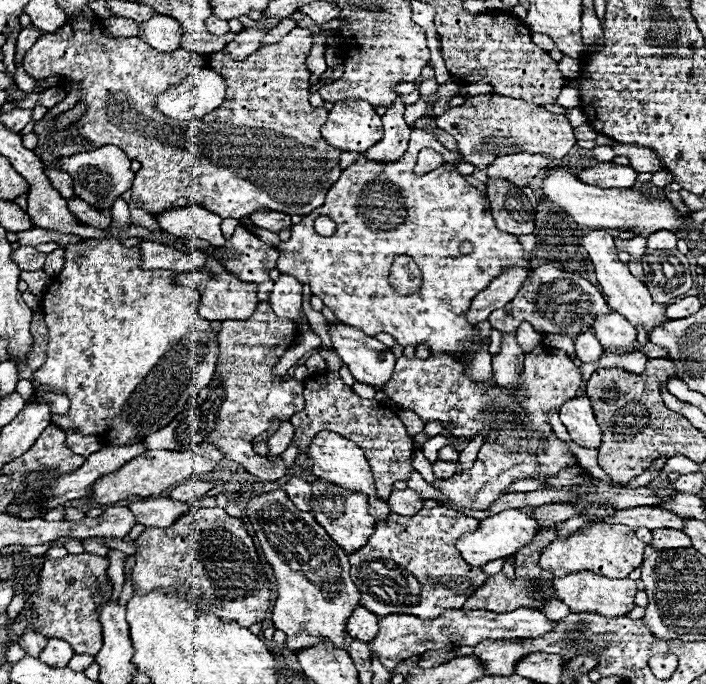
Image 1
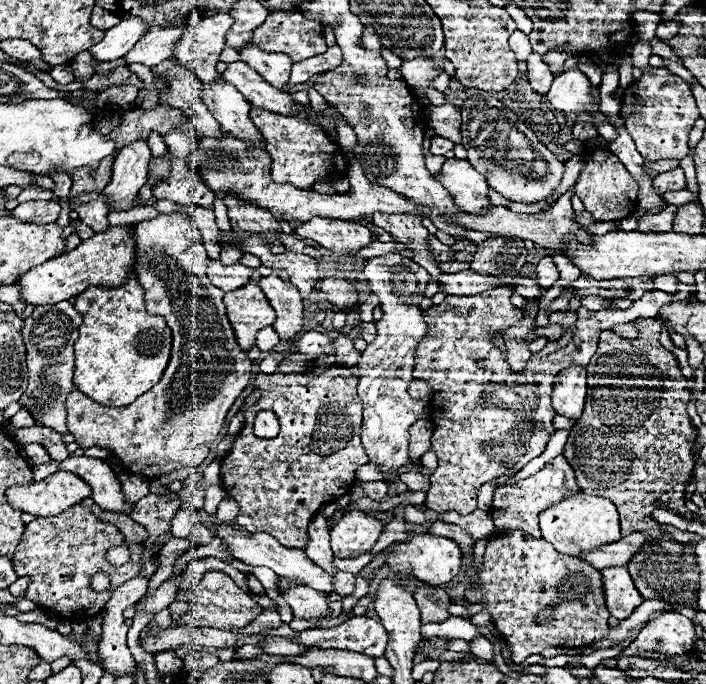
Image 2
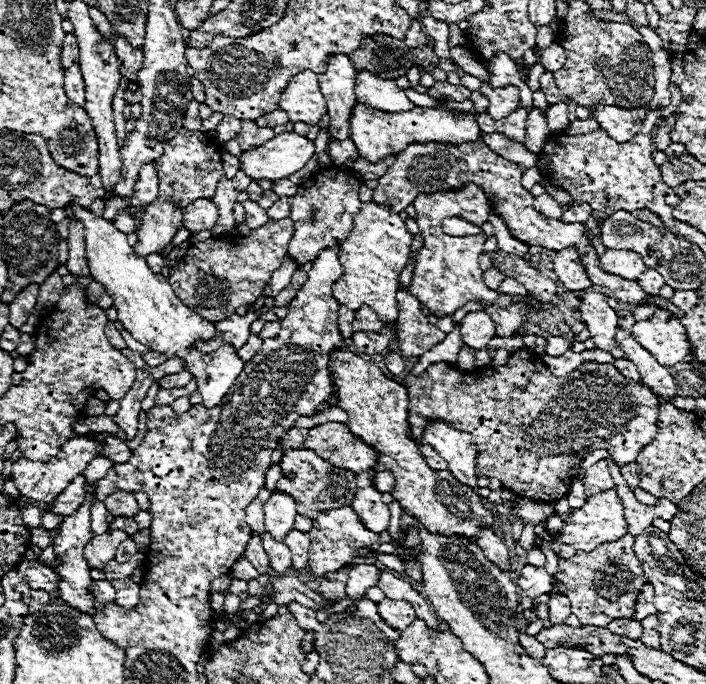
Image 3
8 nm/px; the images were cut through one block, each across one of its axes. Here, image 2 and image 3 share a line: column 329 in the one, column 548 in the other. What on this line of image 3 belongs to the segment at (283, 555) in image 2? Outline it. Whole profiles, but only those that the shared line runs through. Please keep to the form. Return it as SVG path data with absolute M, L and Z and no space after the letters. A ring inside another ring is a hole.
M526 564L518 576L516 576L516 584L530 596L536 598L540 594L548 594L552 590L552 582L554 578L546 572L546 568L540 566L530 566Z

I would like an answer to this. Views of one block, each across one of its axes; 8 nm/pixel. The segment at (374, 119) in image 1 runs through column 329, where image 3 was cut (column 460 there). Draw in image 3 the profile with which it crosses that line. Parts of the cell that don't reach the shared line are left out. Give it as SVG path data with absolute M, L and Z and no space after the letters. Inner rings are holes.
M356 102L350 118L350 140L356 144L358 154L362 158L368 158L370 162L378 162L380 158L394 152L398 154L412 142L462 144L462 142L476 140L480 136L482 132L474 122L472 112L462 112L460 116L454 116L454 112L448 112L444 106L438 106L438 108L414 106L408 112L382 112Z

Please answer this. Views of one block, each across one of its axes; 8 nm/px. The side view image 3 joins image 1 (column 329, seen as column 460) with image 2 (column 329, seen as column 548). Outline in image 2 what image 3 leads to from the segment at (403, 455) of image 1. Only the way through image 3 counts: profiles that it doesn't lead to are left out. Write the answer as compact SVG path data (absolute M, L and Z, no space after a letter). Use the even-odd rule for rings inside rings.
M336 366L332 370L314 368L306 374L256 374L254 384L262 390L256 404L244 412L244 428L240 430L232 450L224 456L220 476L222 486L232 500L238 502L240 514L234 524L250 534L266 532L274 536L286 548L306 548L308 524L326 502L334 502L344 496L352 482L358 466L368 464L364 448L360 444L362 426L362 400L356 392L359 371L356 366ZM260 410L272 410L280 420L280 434L272 440L262 440L252 434L252 422Z

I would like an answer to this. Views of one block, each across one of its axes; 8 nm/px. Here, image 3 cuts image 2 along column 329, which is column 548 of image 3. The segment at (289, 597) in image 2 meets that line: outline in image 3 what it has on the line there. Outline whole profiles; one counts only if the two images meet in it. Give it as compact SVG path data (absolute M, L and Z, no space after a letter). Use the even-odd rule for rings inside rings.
M550 594L550 600L548 600L548 620L552 624L562 624L568 616L570 616L570 600L562 594Z

